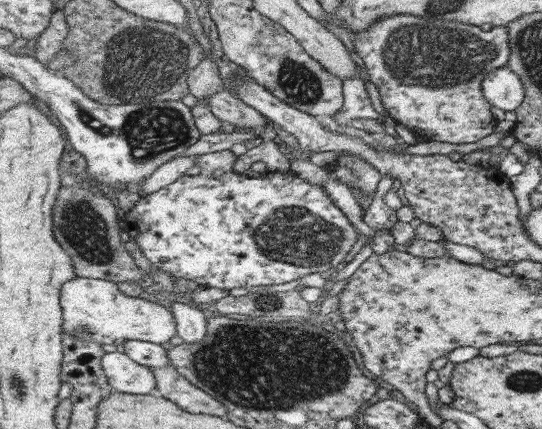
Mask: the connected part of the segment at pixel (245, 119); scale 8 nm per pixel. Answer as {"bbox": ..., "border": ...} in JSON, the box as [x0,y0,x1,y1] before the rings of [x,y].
{"bbox":[207,90,271,131],"border":[[[223,90],[215,92],[207,98],[213,113],[223,121],[227,121],[236,127],[245,126],[253,130],[261,131],[267,122],[271,123],[257,108],[251,107],[243,98],[235,96],[233,92]]]}

